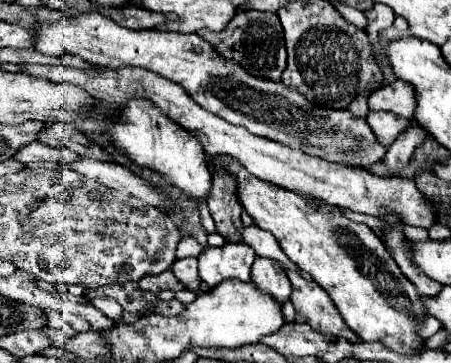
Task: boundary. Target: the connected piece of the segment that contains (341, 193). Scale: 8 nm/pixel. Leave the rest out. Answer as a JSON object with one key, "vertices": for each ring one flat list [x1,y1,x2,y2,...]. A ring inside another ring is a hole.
{"vertices":[[21,64,21,68,23,68,23,72,35,76,35,78,81,86,81,88,85,88,87,94,91,94,93,98,107,102,111,106,125,106,131,96,141,94,145,98,153,100,171,120,175,120,177,124,181,122,183,128,191,130,191,134,197,136,197,140,203,144,203,148,209,156,215,156,215,154,233,156,235,160,239,160,245,166,245,170,249,174,253,174,265,182,277,184,281,188,293,190,297,194,305,194,309,198,325,200,329,204,349,208,353,212,371,214,371,216,397,212,397,214,401,214,403,222,411,224,411,226,429,228,435,222,433,204,429,204,419,194,419,190,415,188,415,182,411,178,399,178,399,176,379,178,379,176,369,174,367,170,327,162,327,160,321,160,315,156,307,156,301,150,283,146,275,140,253,136,249,130,245,130,241,126,233,126,229,122,221,120,219,116,213,116,211,112,203,110,197,102,193,102,189,98,189,94,181,86,177,86,157,74,151,74,149,70,129,68,129,66,125,66,121,70,109,70,109,68,77,70,77,68,69,68,69,66,37,66,37,64]]}

